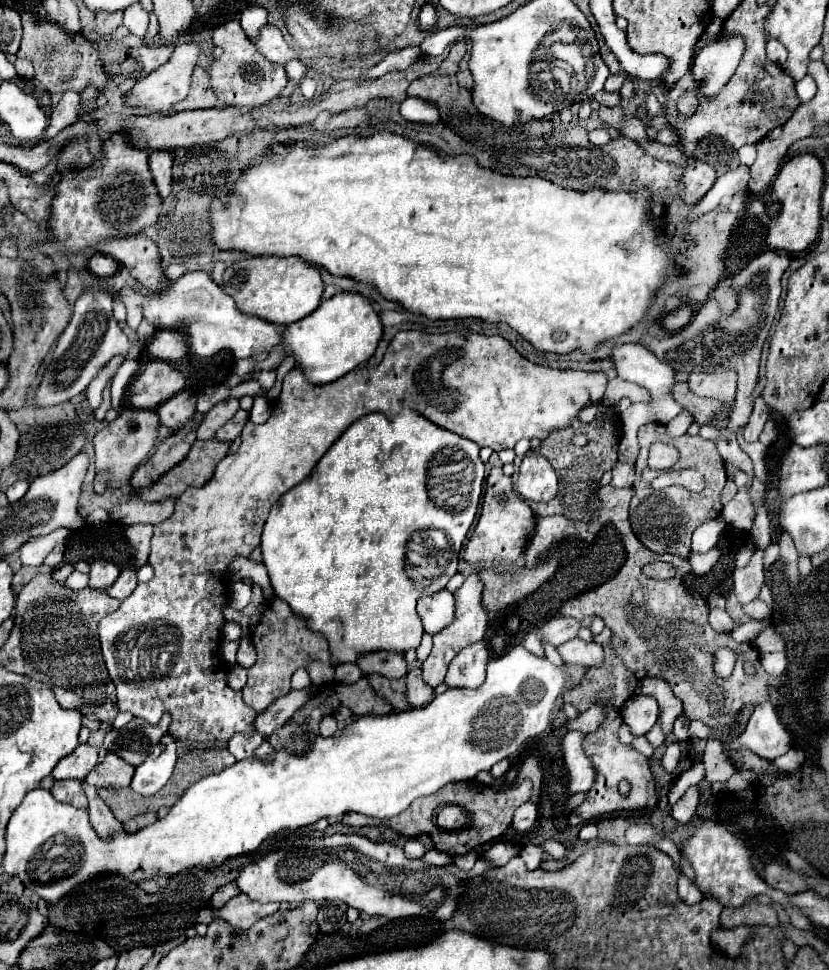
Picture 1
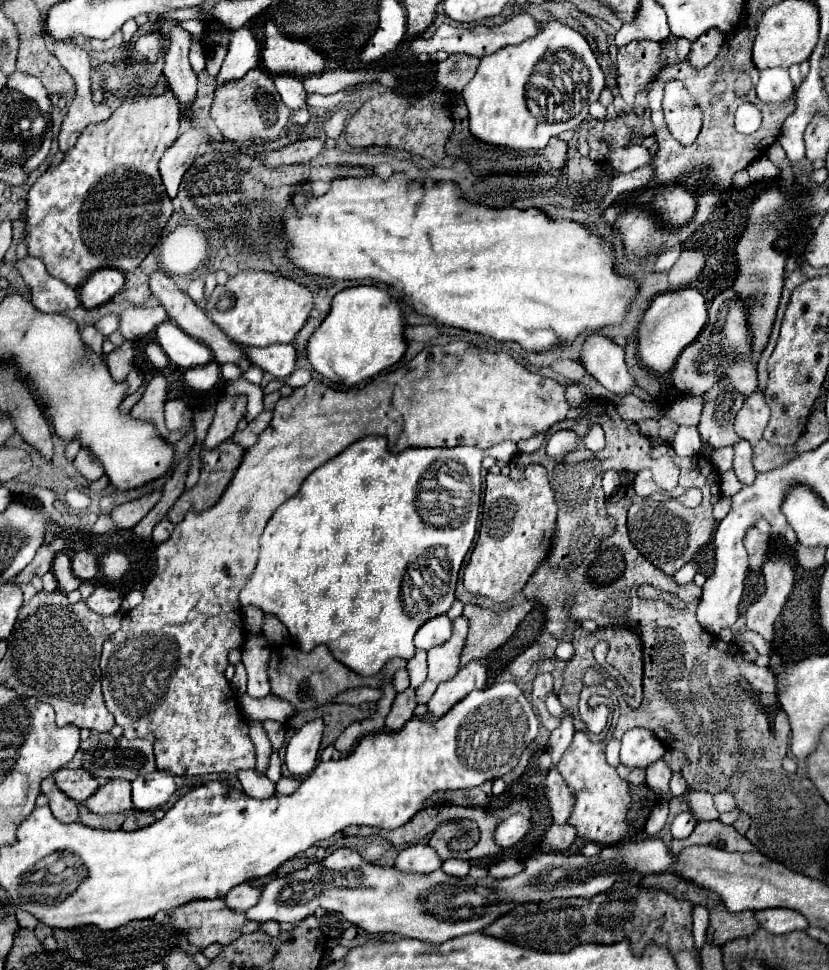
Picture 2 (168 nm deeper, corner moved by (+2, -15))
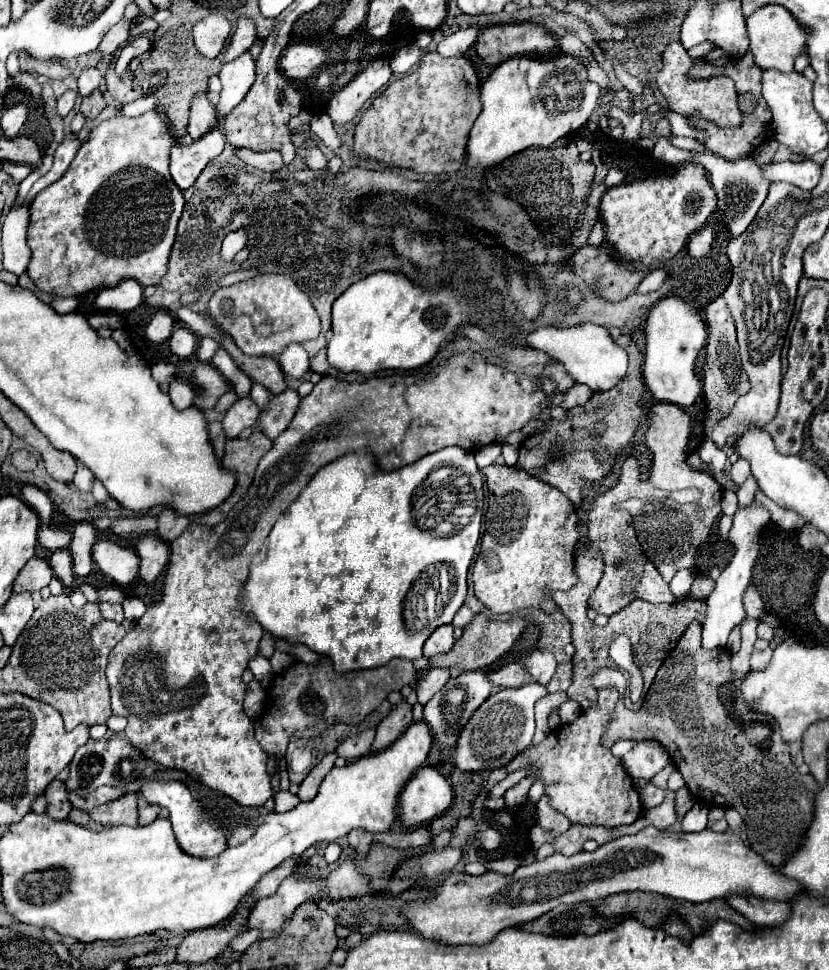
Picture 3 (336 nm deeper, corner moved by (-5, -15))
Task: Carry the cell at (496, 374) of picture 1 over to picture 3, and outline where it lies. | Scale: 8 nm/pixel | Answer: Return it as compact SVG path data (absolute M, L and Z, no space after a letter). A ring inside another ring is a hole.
M461 352L455 354L447 360L441 360L437 366L429 368L427 374L391 374L391 376L373 376L367 378L363 382L345 382L345 380L337 380L333 376L323 376L321 382L317 382L313 386L313 392L305 398L301 398L301 404L295 412L295 418L291 420L291 424L287 426L285 432L281 432L275 440L273 440L273 448L263 456L263 460L257 466L257 476L253 478L253 484L249 486L249 492L241 498L241 502L237 502L233 506L233 510L229 512L229 516L217 524L217 526L201 526L201 524L191 524L191 530L185 530L177 540L171 542L171 558L169 558L169 566L165 570L165 580L163 580L163 596L159 602L151 604L147 608L147 612L143 614L143 618L139 622L135 622L135 626L129 630L129 634L111 650L109 654L109 664L107 664L107 682L111 686L111 708L113 714L121 716L125 714L129 724L125 728L125 736L129 742L133 742L137 748L143 750L143 754L155 762L159 762L161 766L169 768L169 770L181 770L187 772L189 776L193 776L195 780L199 780L201 784L209 786L211 790L219 790L227 796L231 796L233 800L237 800L239 804L245 806L263 806L271 796L271 784L269 784L269 774L265 772L265 764L267 764L267 754L263 752L263 748L259 748L259 742L255 740L255 726L253 720L243 712L243 696L245 696L245 684L241 682L241 674L247 668L247 662L257 654L257 646L263 634L263 628L253 620L253 616L249 616L247 612L243 612L241 608L241 598L243 598L243 582L247 582L249 576L249 564L253 560L253 556L261 550L261 546L265 544L273 524L277 522L279 514L299 496L299 492L307 486L307 482L311 480L311 476L325 464L333 462L335 458L347 454L347 452L355 452L359 448L369 448L375 452L375 458L379 462L379 466L383 470L395 470L401 468L403 464L411 464L415 460L419 460L421 456L427 456L431 452L437 452L441 448L447 446L461 446L465 450L479 450L481 446L489 446L489 444L507 444L507 436L511 432L521 430L533 416L541 414L541 402L545 402L549 396L553 396L557 392L557 386L551 378L543 378L541 384L537 384L539 378L531 378L525 374L515 374L505 370L503 366L485 362L485 358L479 352Z

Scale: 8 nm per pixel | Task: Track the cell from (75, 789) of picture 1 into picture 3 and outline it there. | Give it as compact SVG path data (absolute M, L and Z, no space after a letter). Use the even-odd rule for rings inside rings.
M53 780L47 790L45 790L45 800L47 800L47 814L55 820L67 820L71 812L71 802L67 798L67 788L63 780Z

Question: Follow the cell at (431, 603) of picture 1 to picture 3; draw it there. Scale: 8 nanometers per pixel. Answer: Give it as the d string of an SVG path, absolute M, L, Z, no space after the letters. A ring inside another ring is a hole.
M447 624L447 626L439 626L429 638L427 638L427 644L423 646L423 656L427 658L433 658L437 654L443 654L443 652L449 652L451 646L453 646L455 638L453 638L453 626Z

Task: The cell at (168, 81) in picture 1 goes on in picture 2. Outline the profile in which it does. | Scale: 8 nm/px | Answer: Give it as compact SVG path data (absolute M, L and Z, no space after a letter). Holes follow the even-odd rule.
M172 92L156 98L136 98L120 104L112 116L100 124L90 124L80 134L74 148L56 168L48 168L28 192L26 210L26 244L28 254L40 258L54 278L72 288L80 288L86 278L102 268L116 268L124 274L134 272L158 242L168 218L172 216L172 200L164 190L158 162L176 142L180 124L180 106Z

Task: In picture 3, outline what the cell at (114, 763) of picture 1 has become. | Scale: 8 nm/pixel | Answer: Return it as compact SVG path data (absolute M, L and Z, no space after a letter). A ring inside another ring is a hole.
M127 792L123 796L119 796L119 800L107 802L95 810L89 812L89 816L99 822L99 824L129 824L135 826L137 824L137 794L135 792Z

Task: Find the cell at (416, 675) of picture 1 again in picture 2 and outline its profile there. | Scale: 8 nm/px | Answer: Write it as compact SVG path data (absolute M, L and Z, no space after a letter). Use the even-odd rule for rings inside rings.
M412 688L396 694L394 704L392 704L392 708L386 716L386 732L396 732L408 720L412 720L414 718L414 708L416 708L416 700L414 700L414 690Z

